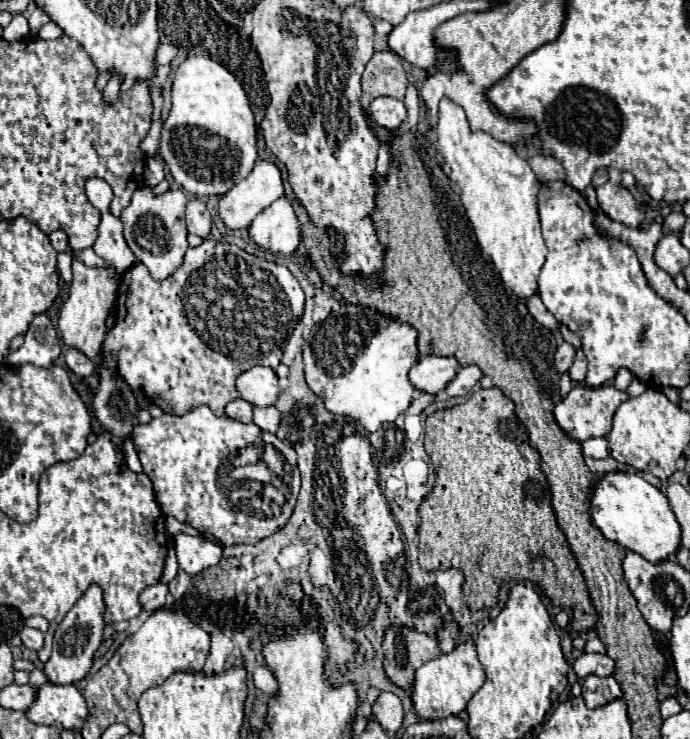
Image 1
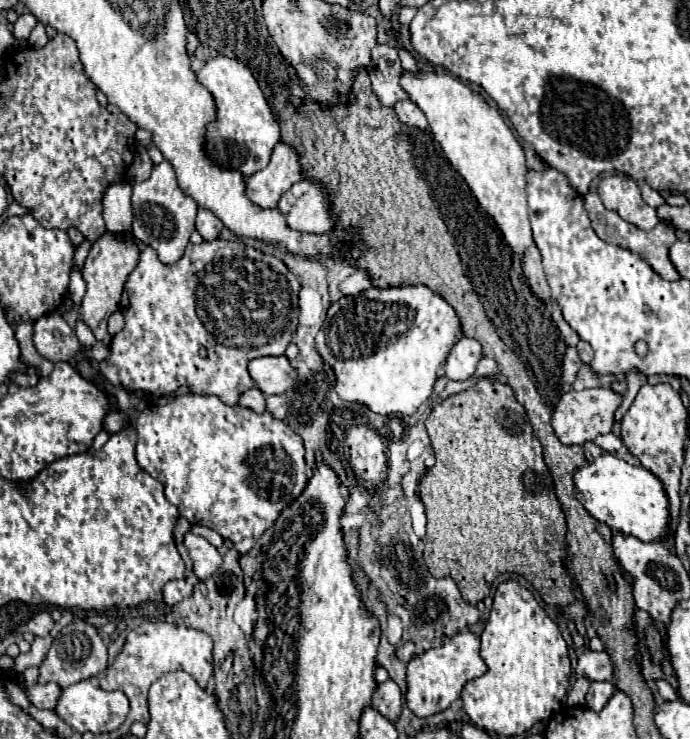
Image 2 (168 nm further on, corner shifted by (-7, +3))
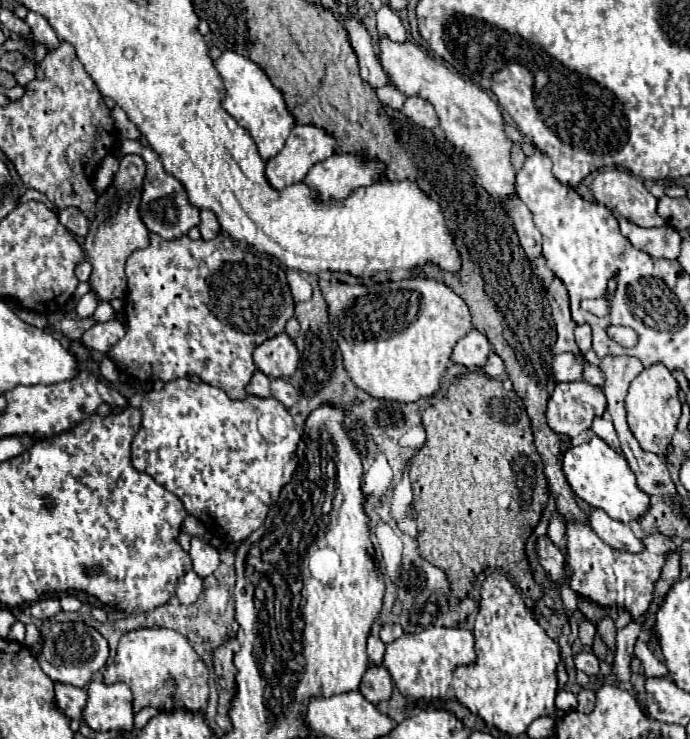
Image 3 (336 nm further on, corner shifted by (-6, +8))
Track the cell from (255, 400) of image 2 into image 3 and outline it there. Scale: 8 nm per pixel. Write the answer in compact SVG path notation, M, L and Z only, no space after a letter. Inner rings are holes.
M257 370L257 372L253 374L253 378L251 378L251 382L247 384L247 392L253 394L253 396L261 396L261 398L271 396L271 390L269 390L269 378L267 378L261 370Z

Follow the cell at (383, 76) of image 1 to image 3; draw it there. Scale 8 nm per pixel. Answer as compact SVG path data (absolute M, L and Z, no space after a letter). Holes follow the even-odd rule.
M393 84L383 86L383 88L377 88L377 98L379 98L385 106L389 106L389 108L393 108L393 110L401 110L401 108L403 108L403 102L405 102L405 94L401 94Z

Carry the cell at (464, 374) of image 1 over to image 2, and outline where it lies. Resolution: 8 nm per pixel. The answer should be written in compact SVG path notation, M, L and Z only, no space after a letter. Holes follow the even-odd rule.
M482 357L478 361L478 367L476 367L476 373L474 377L476 379L482 379L482 377L492 377L498 373L498 367L496 367L496 361L494 359L488 359L488 357Z

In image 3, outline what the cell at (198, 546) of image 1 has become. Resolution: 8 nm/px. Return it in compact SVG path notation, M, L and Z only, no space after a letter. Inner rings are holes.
M191 538L191 560L193 560L193 570L205 578L209 574L213 574L219 566L219 552L217 548L213 548L211 544L203 542L201 538Z

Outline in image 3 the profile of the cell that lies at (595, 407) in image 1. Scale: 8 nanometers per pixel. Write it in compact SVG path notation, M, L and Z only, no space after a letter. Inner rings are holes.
M583 380L561 382L547 402L547 424L557 434L575 438L583 430L589 430L593 418L603 416L605 410L607 400L601 388Z

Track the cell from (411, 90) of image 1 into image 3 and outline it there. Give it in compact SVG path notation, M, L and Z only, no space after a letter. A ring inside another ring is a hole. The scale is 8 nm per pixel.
M381 6L377 10L377 30L379 30L379 34L385 34L395 42L405 42L405 38L407 38L407 32L405 32L397 12L391 10L389 6Z

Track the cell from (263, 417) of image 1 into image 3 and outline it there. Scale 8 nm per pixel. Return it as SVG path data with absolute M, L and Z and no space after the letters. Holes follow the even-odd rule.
M273 378L273 380L271 380L271 396L277 398L279 402L283 402L287 408L291 408L291 406L297 402L299 392L297 392L287 380L283 380L283 378Z

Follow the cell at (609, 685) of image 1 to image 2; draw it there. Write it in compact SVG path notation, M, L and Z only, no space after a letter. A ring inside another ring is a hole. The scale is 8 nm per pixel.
M592 681L590 689L586 693L586 707L592 711L602 711L602 707L608 703L608 699L616 693L614 683L610 681Z

